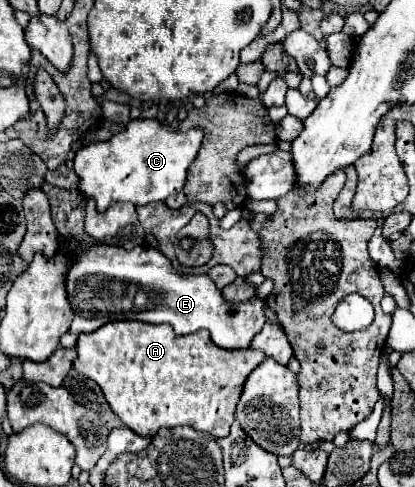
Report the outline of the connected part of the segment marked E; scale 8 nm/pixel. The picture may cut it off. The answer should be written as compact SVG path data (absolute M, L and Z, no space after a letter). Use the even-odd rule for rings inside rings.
M60 238L64 248L70 254L70 268L66 272L66 294L70 300L70 306L74 310L74 320L70 326L70 332L82 334L82 332L94 332L100 326L114 322L114 320L140 320L140 322L152 322L162 324L168 322L176 334L192 334L196 330L210 330L212 342L226 350L244 350L250 348L252 338L260 328L266 324L264 316L264 302L258 298L252 298L248 302L240 304L228 304L220 290L214 286L214 282L208 276L186 276L178 274L170 260L150 246L138 246L132 250L118 250L108 244L80 244L76 238Z

